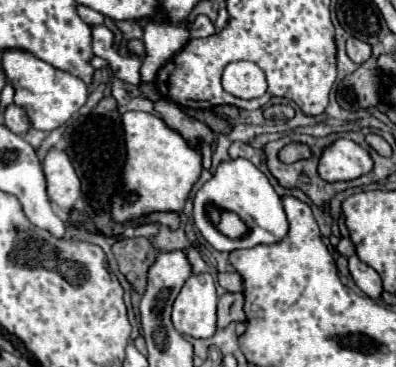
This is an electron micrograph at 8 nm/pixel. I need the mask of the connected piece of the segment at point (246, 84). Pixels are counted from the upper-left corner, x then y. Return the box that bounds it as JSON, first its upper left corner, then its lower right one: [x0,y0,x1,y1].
[223,62,267,100]

